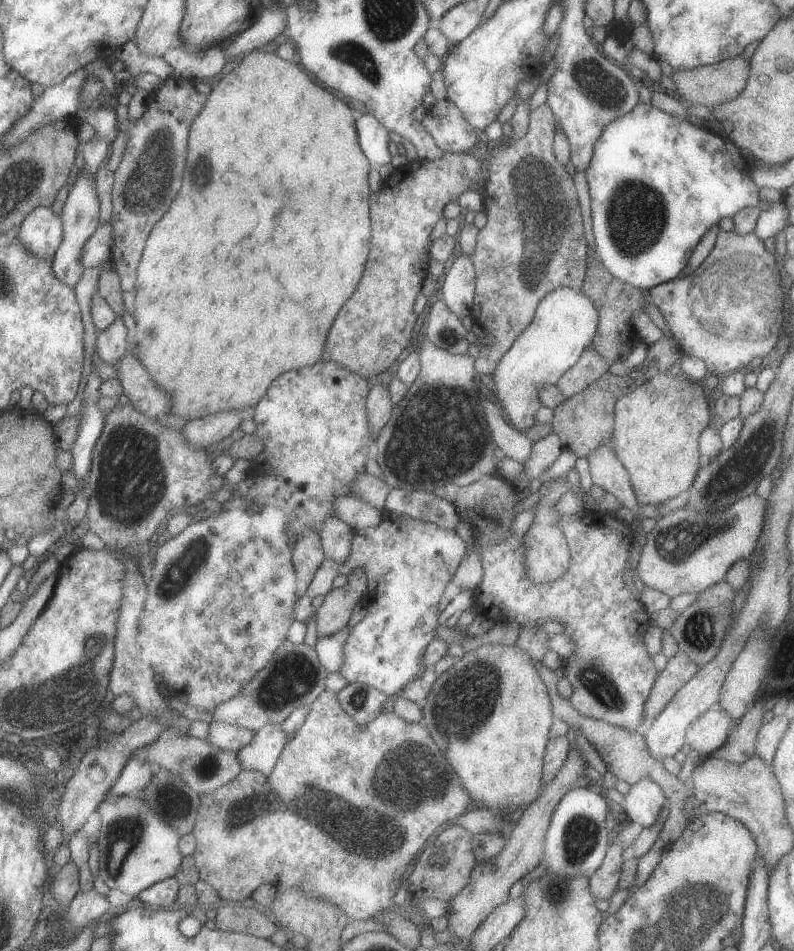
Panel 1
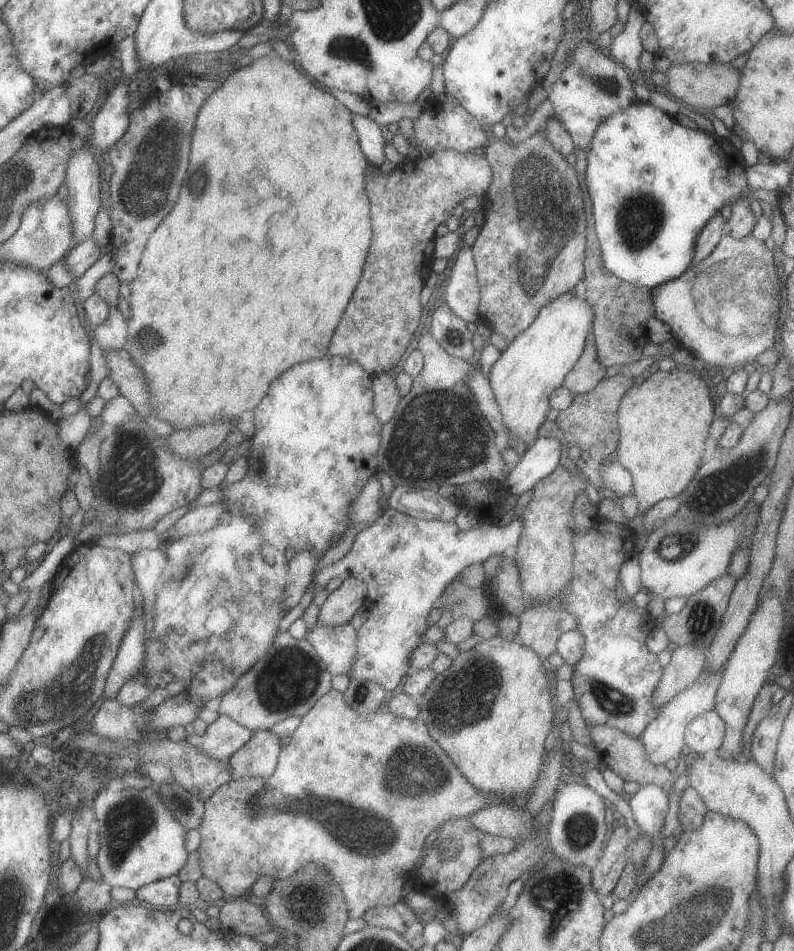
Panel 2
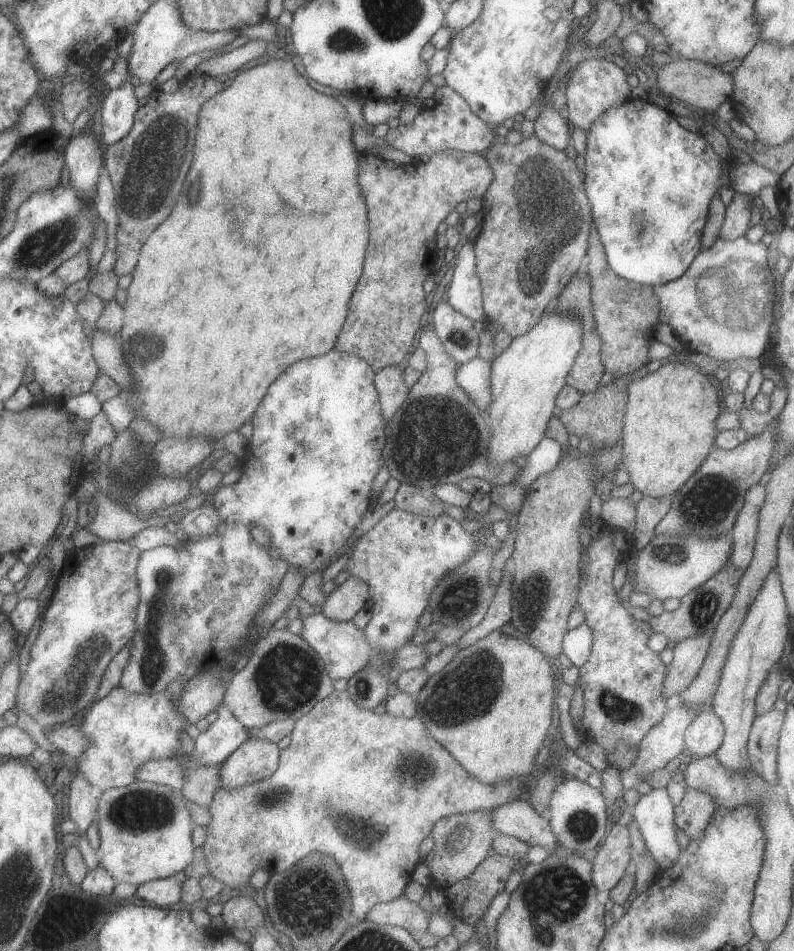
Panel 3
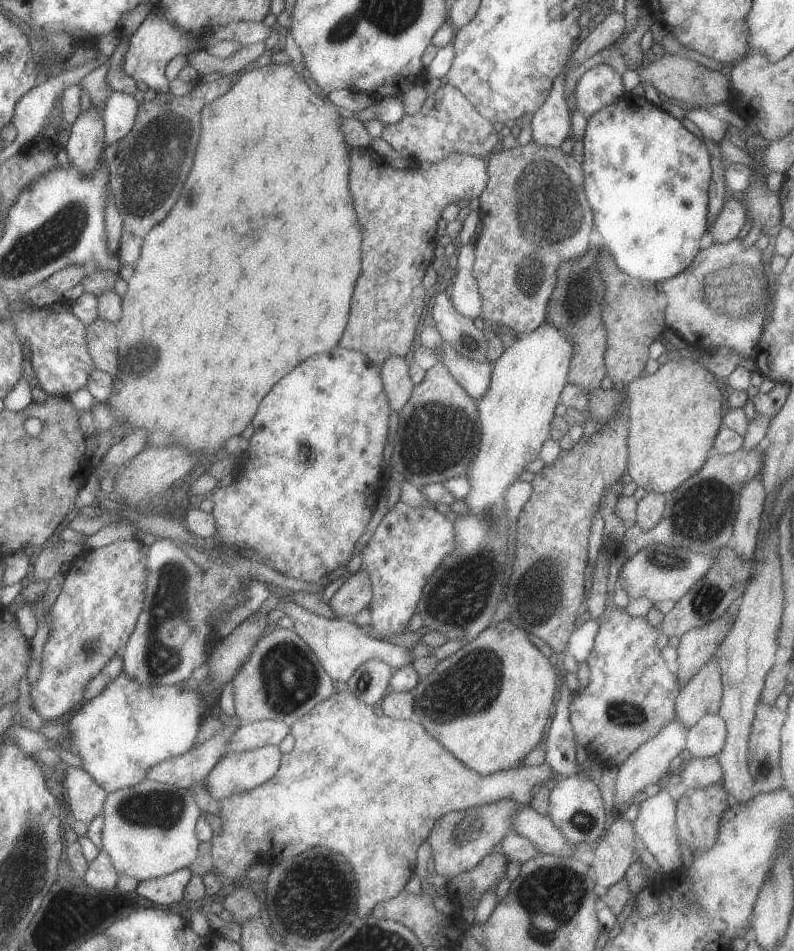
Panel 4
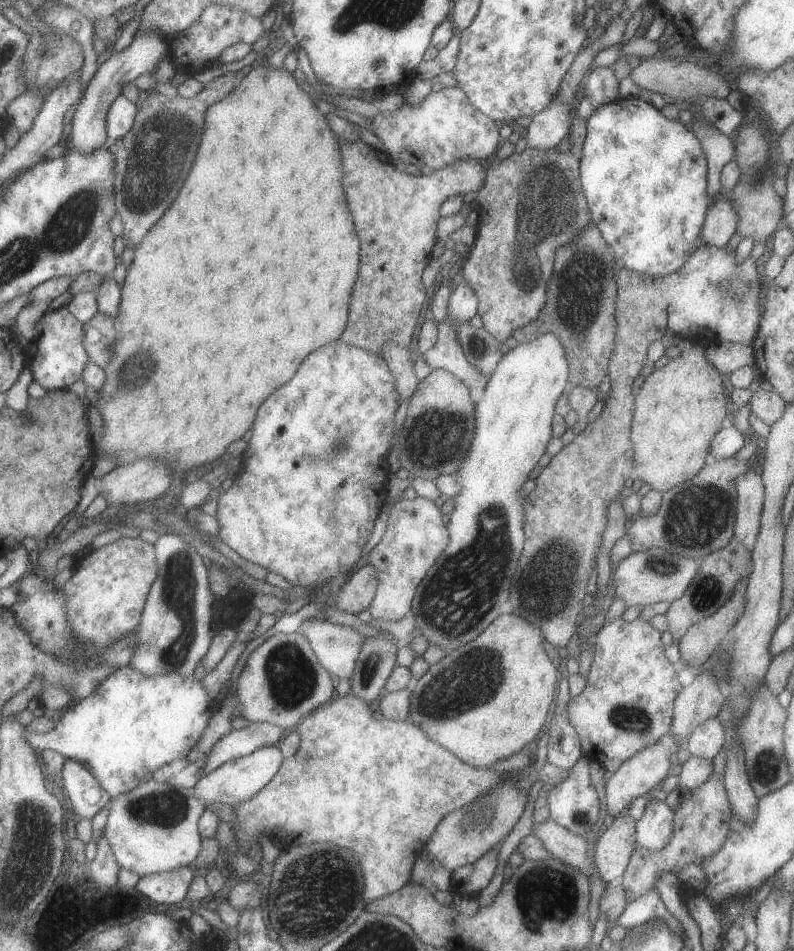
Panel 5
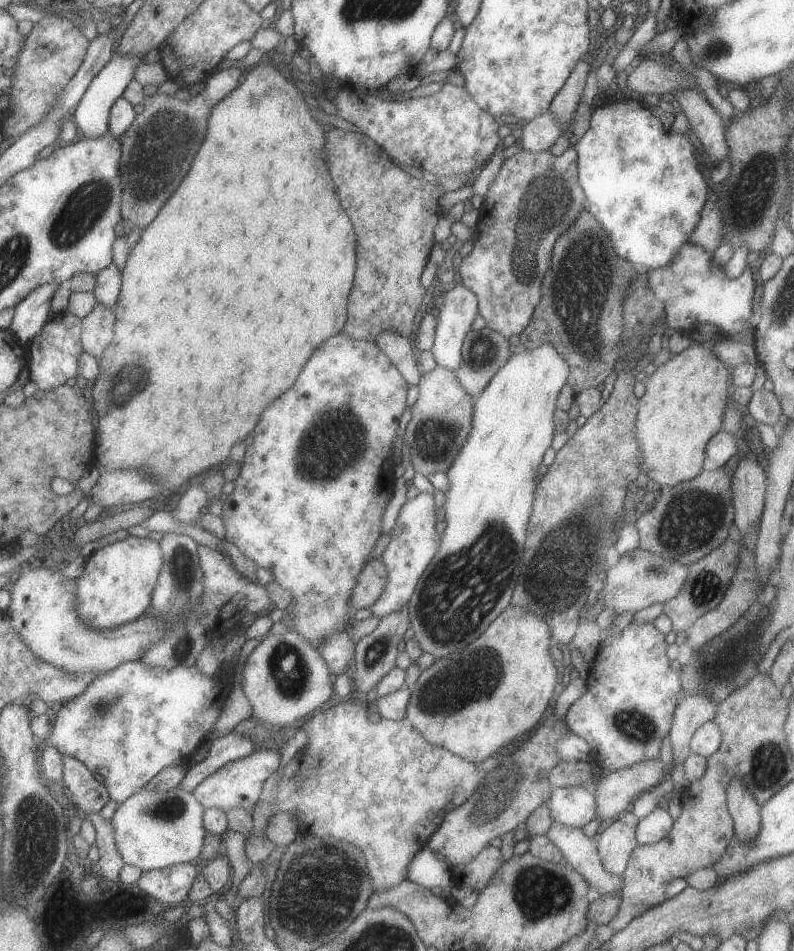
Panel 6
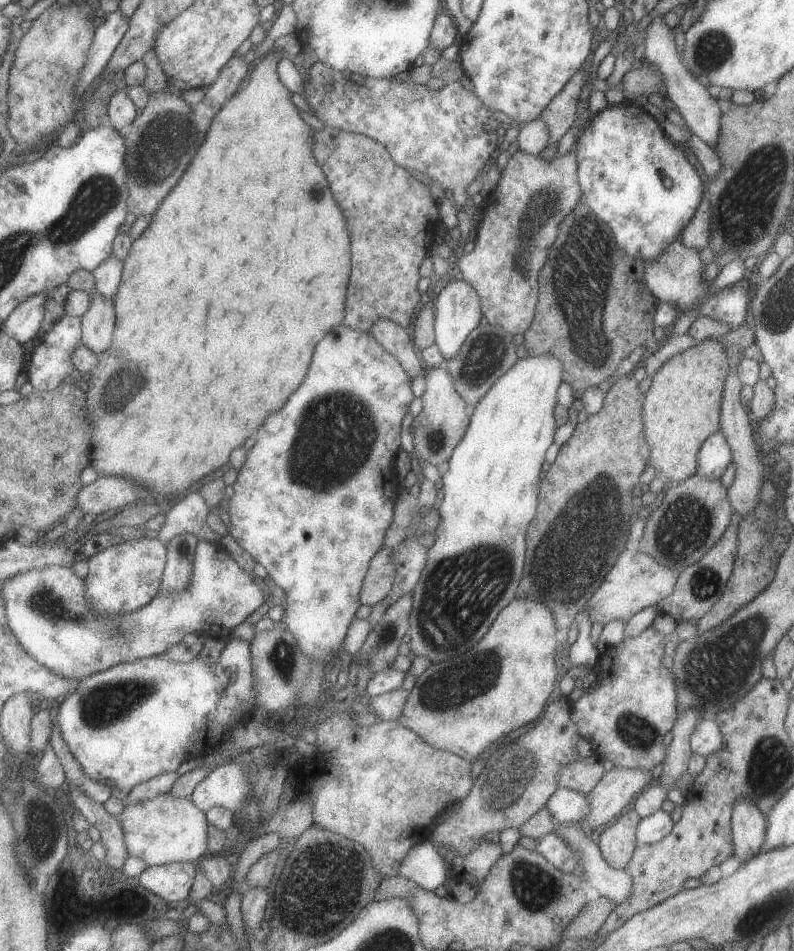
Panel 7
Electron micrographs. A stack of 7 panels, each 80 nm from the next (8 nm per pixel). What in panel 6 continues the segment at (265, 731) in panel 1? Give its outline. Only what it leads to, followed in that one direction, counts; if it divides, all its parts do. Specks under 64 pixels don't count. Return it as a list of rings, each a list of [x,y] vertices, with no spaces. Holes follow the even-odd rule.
[[[260,748],[246,758],[229,762],[216,774],[199,784],[194,793],[207,809],[218,807],[227,810],[252,811],[264,794],[264,786],[266,786],[268,778],[280,766],[282,766],[280,750]]]

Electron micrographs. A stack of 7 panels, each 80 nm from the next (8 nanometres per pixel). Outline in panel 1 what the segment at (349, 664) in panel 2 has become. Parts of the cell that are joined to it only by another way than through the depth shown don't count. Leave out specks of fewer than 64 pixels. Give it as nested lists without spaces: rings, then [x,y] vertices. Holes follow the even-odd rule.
[[[348,626],[340,632],[336,632],[335,635],[319,636],[316,650],[318,650],[320,658],[329,672],[341,673],[341,669],[344,668],[347,661],[346,647],[353,629]]]

